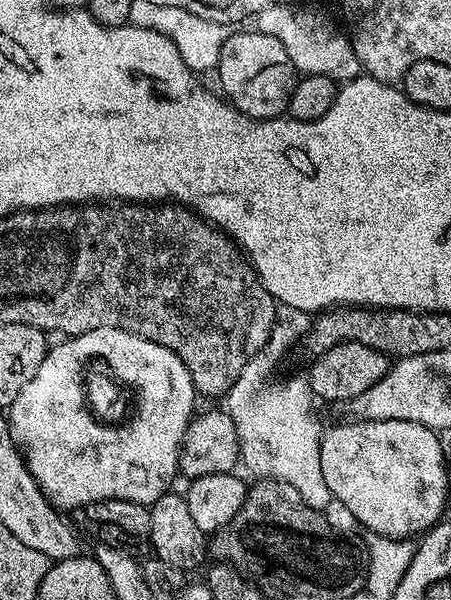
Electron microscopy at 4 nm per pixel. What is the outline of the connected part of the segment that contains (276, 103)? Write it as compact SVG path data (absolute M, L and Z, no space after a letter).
M256 29L234 30L219 53L215 76L221 82L224 98L233 104L236 111L253 119L276 119L286 114L289 98L299 78L287 49L275 37L267 37Z

